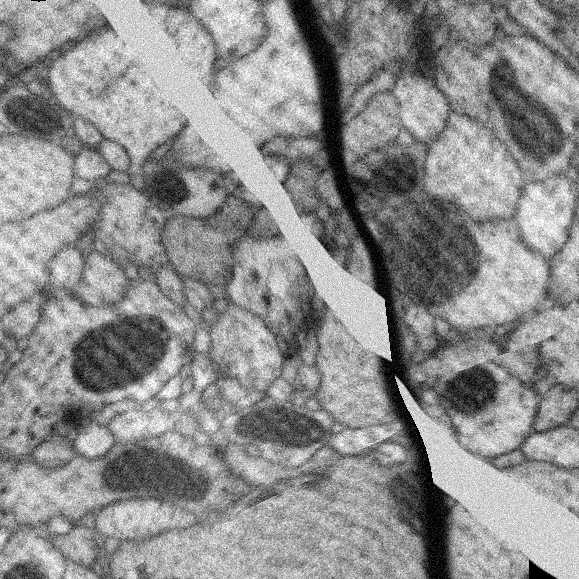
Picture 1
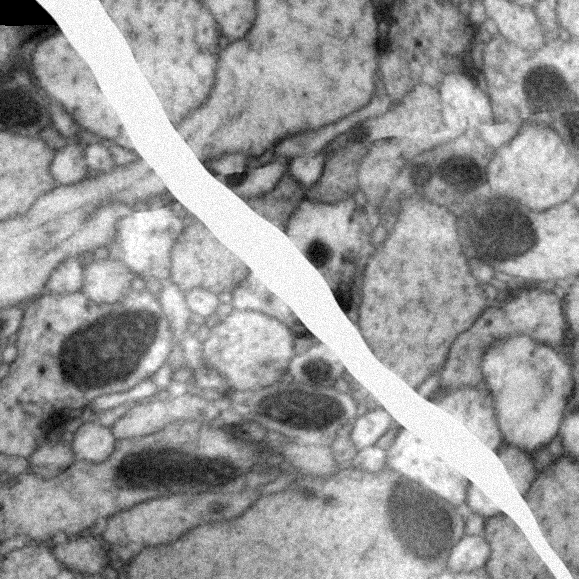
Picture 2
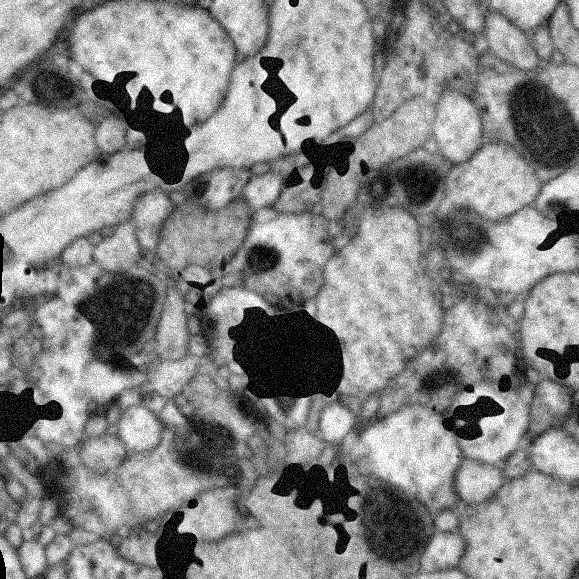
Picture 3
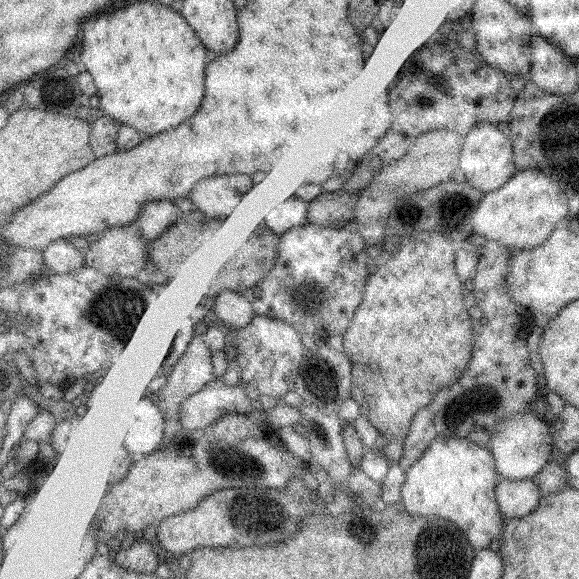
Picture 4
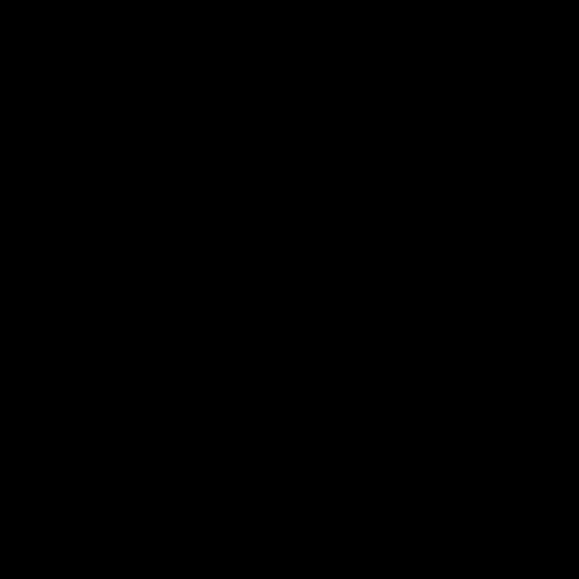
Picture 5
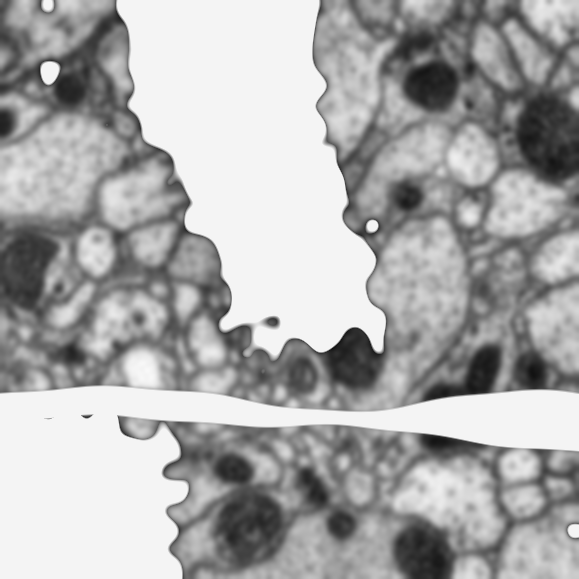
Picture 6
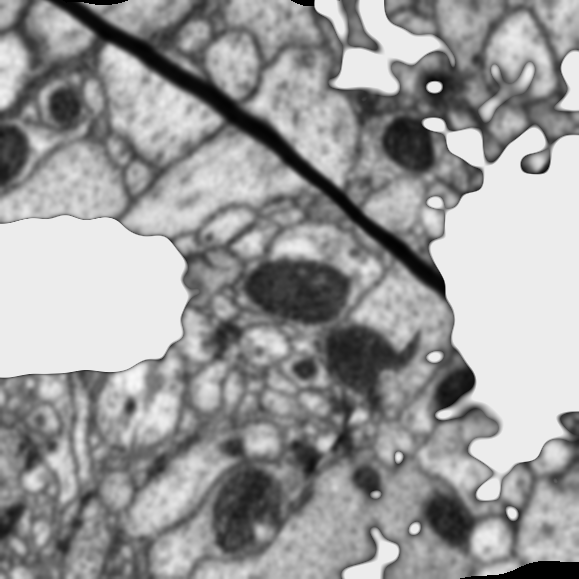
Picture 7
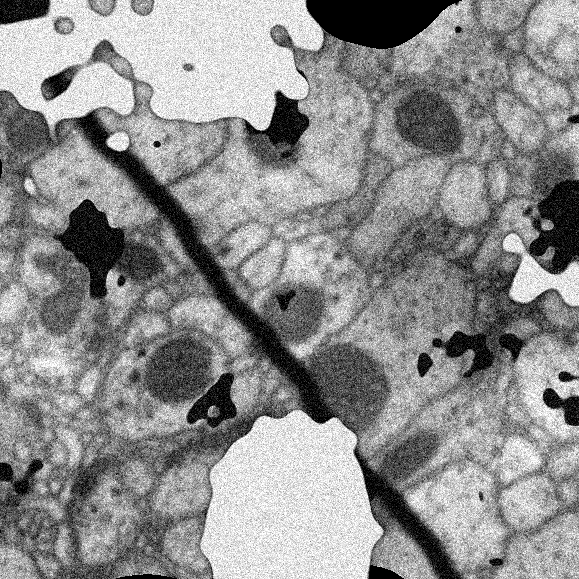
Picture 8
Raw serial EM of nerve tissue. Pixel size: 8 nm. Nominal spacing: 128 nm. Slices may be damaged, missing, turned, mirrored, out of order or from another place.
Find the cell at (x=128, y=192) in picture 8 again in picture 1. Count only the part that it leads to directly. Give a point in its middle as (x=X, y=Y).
(x=17, y=174)

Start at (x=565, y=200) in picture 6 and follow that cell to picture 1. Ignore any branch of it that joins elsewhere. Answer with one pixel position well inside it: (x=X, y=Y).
(x=475, y=169)

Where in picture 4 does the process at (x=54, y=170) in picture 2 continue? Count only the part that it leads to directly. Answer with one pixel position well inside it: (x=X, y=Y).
(x=104, y=131)

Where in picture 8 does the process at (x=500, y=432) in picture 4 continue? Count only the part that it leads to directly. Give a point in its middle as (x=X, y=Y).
(x=518, y=457)

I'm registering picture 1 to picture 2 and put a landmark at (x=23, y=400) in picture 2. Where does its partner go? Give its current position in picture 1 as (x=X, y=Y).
(x=31, y=403)

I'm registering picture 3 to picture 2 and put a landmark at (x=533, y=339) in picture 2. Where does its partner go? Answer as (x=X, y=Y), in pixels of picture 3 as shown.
(x=488, y=363)

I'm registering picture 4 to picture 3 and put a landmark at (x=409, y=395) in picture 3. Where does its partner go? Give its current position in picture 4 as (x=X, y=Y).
(x=440, y=419)

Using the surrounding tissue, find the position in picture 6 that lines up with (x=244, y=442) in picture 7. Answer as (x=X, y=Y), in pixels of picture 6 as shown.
(x=251, y=470)

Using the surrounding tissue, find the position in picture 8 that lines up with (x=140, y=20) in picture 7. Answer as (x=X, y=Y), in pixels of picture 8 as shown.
(x=144, y=6)

